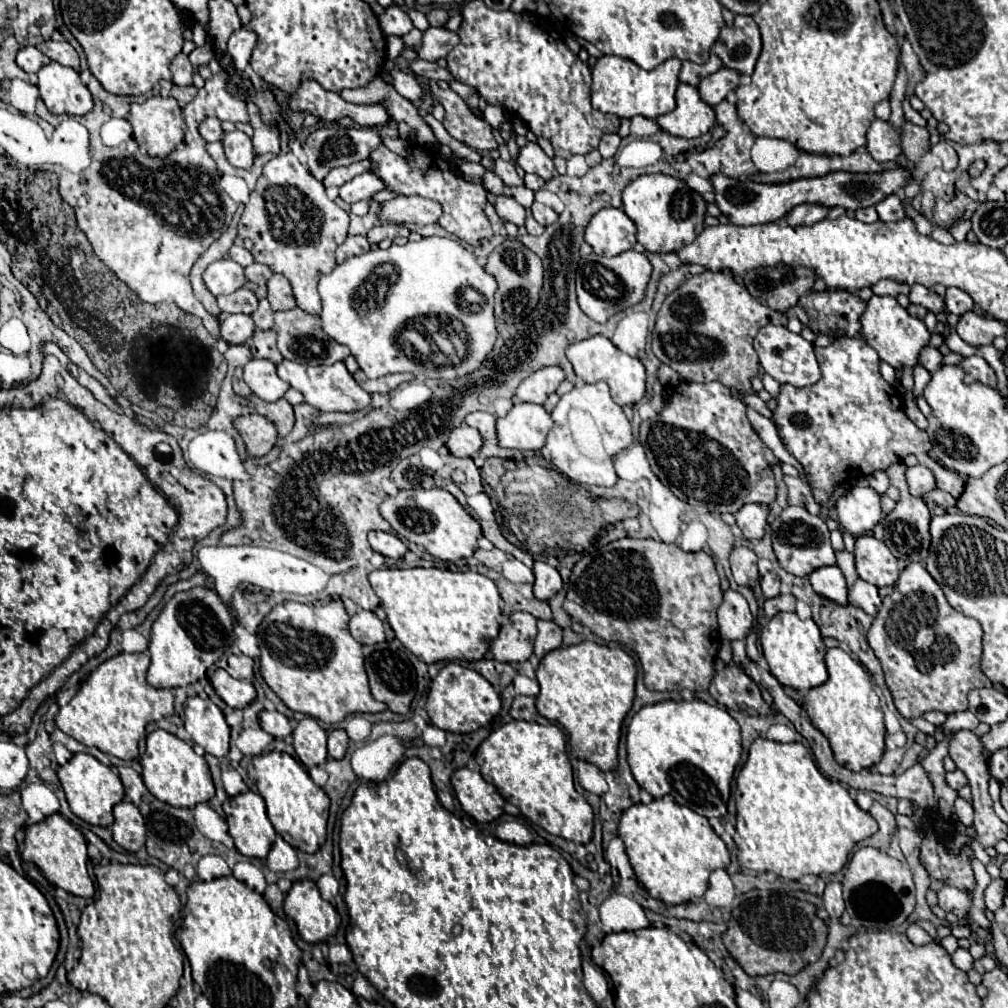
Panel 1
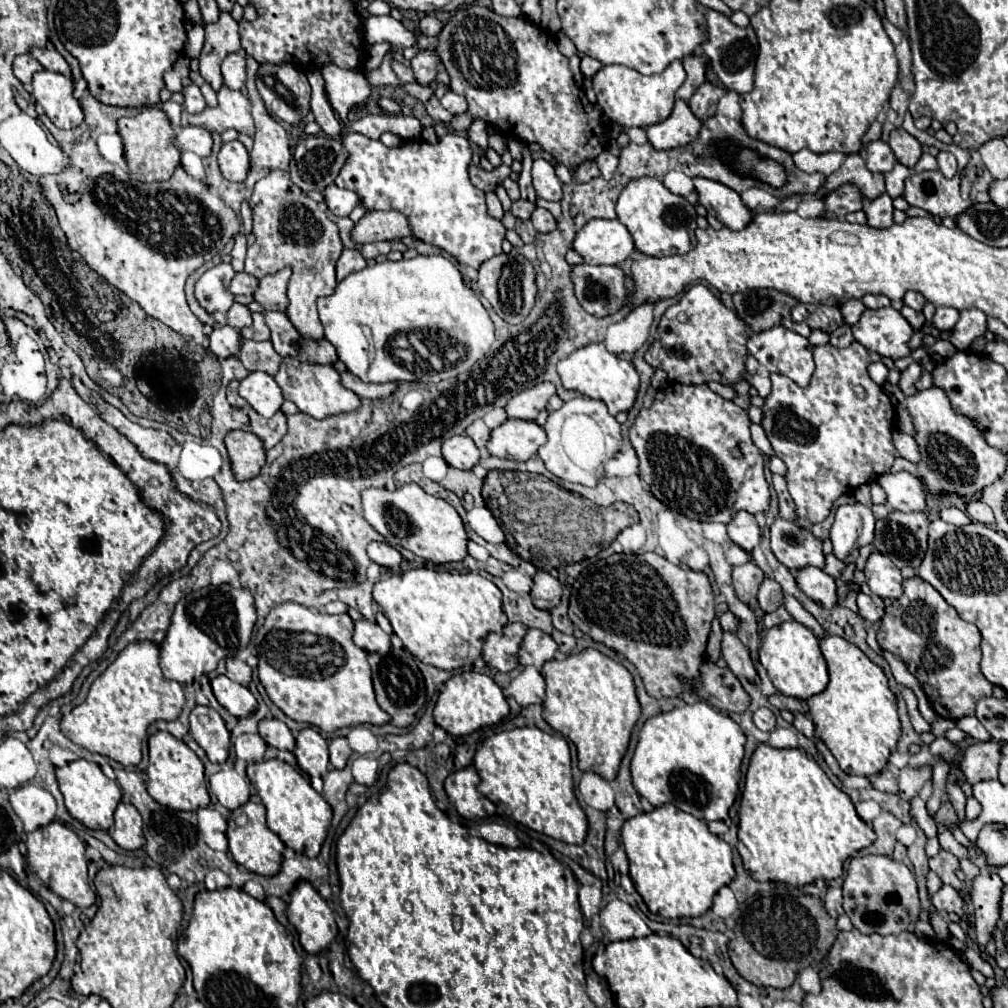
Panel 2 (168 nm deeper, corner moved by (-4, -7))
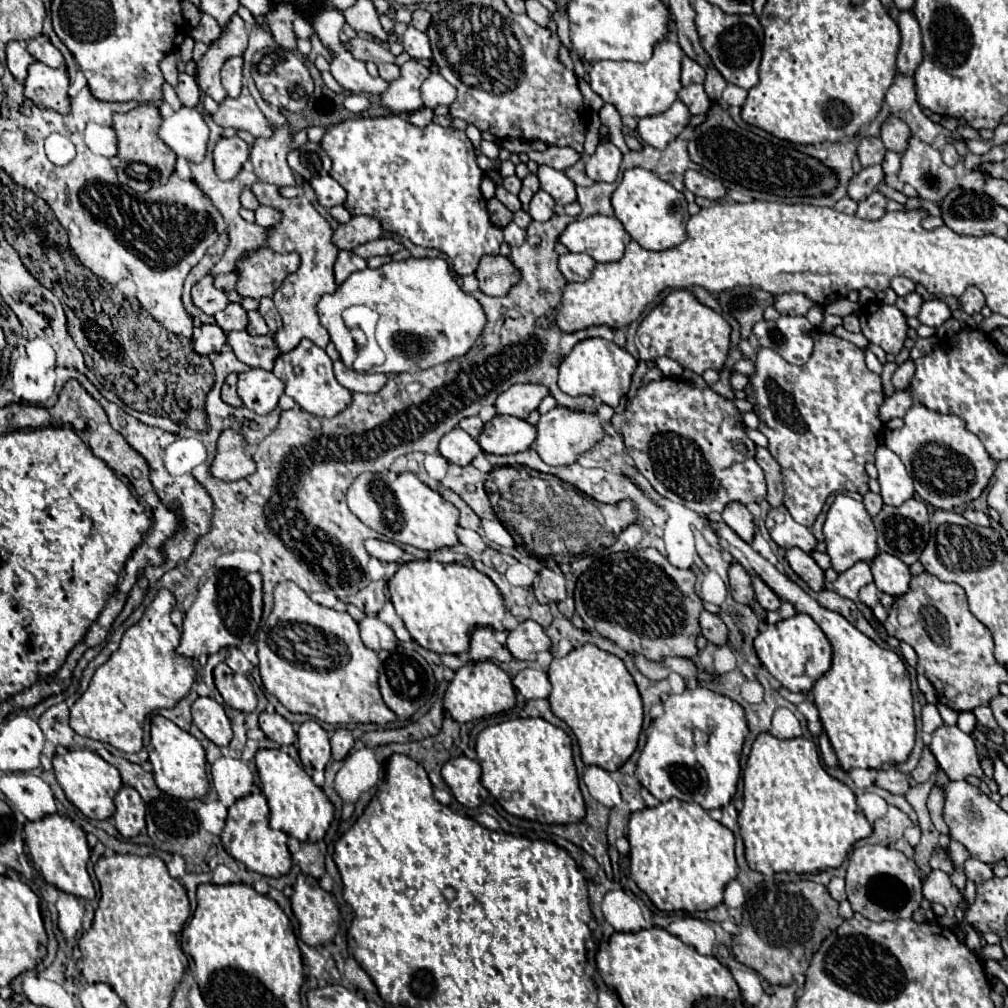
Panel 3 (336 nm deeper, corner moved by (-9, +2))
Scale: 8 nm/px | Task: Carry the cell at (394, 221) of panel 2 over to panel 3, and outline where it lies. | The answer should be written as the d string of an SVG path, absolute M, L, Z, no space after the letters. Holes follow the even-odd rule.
M356 215L334 231L334 243L338 245L338 249L354 249L362 243L380 239L382 235L384 235L382 223L376 217Z

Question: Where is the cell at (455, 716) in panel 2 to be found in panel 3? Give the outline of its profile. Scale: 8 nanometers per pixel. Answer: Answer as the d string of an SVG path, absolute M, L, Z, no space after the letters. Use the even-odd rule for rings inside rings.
M478 661L478 663L470 663L470 665L460 667L456 671L456 677L448 685L446 695L444 695L444 709L458 723L466 723L472 719L486 717L486 715L502 713L502 711L512 709L514 705L516 705L514 685L512 685L510 677L492 661Z

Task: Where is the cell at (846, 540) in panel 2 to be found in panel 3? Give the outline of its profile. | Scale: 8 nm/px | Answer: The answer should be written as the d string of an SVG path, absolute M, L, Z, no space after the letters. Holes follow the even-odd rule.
M836 495L834 503L828 509L826 523L824 523L824 535L826 535L826 553L832 559L832 567L842 573L848 567L852 567L856 561L872 561L878 553L876 547L876 529L872 523L872 517L862 501L852 499L850 495Z

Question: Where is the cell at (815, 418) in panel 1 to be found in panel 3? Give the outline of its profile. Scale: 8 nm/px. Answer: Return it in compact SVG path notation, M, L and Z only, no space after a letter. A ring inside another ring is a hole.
M816 333L814 353L810 361L802 367L790 365L772 349L758 349L756 357L756 373L750 377L750 399L754 403L756 415L760 417L760 431L768 437L770 447L768 451L780 463L786 497L784 505L790 515L806 525L812 527L816 517L820 515L826 499L838 491L868 491L868 473L866 463L874 463L876 449L882 445L882 431L884 423L878 417L878 409L884 405L886 397L882 391L880 375L872 373L866 367L864 351L858 349L854 343L836 337L834 333Z

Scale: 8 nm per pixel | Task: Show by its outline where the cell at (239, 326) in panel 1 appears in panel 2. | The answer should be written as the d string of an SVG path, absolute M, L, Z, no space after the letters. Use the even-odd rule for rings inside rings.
M215 326L211 332L209 348L217 358L239 356L239 336L231 326Z

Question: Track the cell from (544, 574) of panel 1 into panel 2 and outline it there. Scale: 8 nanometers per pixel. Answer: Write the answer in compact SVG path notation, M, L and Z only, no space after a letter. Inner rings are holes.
M537 572L533 578L535 586L531 590L531 598L533 604L539 610L551 610L559 604L561 600L561 582L553 576L549 576L547 572Z

